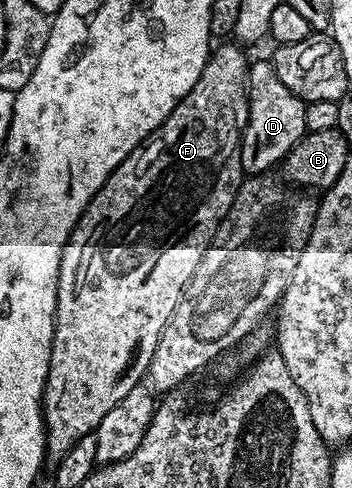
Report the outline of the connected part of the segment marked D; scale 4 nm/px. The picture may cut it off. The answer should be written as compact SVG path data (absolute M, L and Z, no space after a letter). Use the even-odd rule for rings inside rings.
M268 59L253 60L247 77L249 113L241 134L241 171L249 176L260 176L270 171L272 164L280 165L285 155L305 135L305 106L301 100L275 74Z

